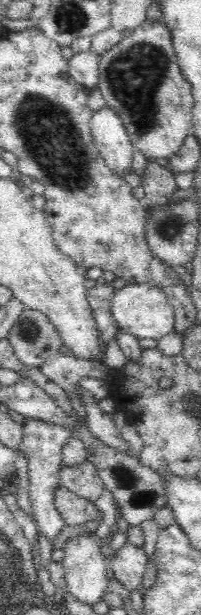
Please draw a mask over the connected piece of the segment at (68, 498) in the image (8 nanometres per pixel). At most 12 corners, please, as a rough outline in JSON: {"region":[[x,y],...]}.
{"region":[[60,484],[53,501],[66,526],[102,518],[94,502]]}

